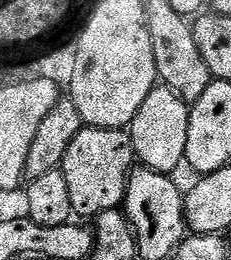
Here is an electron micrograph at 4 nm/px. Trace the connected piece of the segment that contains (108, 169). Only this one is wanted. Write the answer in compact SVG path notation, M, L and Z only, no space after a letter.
M84 126L80 134L76 134L72 146L68 146L68 154L64 154L64 162L60 169L64 174L64 182L68 186L74 216L93 218L104 210L122 208L130 174L135 167L136 157L129 131L120 128Z

